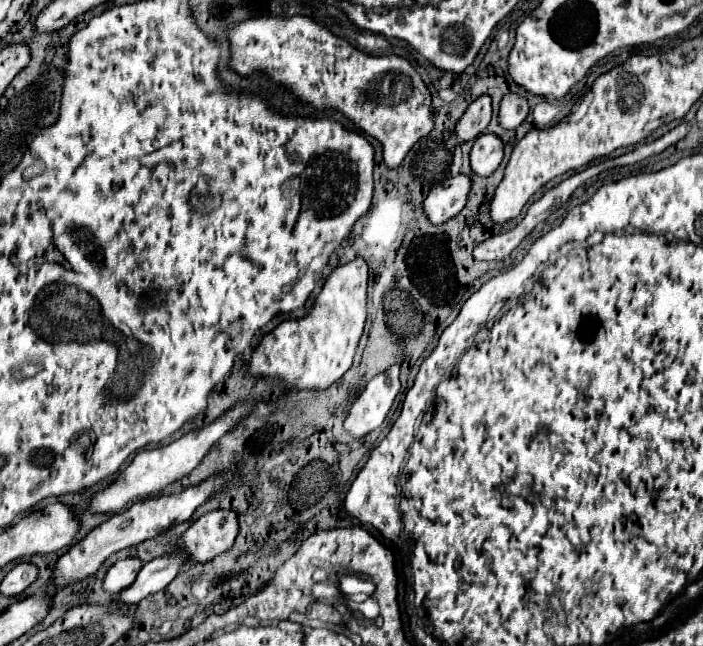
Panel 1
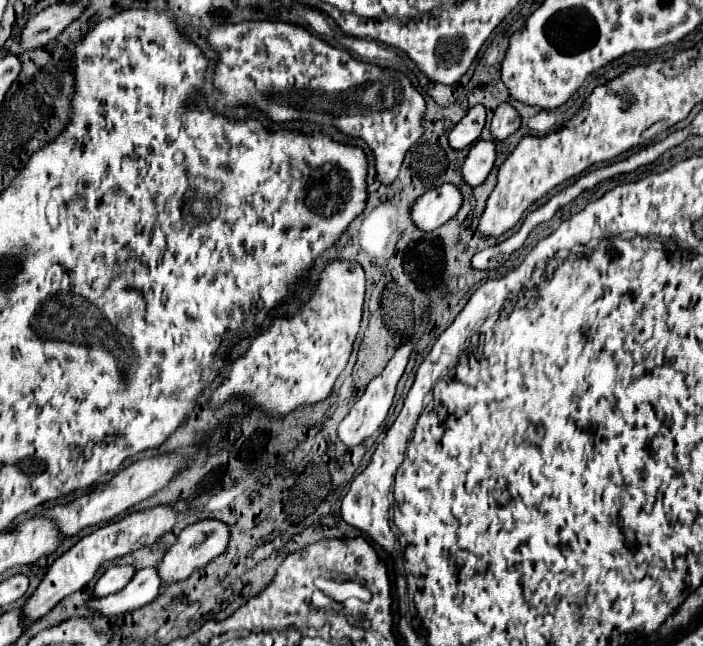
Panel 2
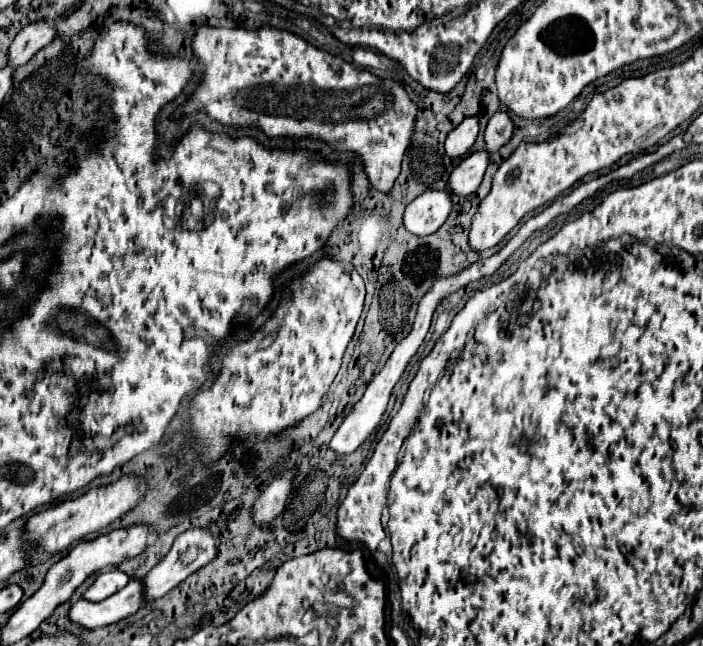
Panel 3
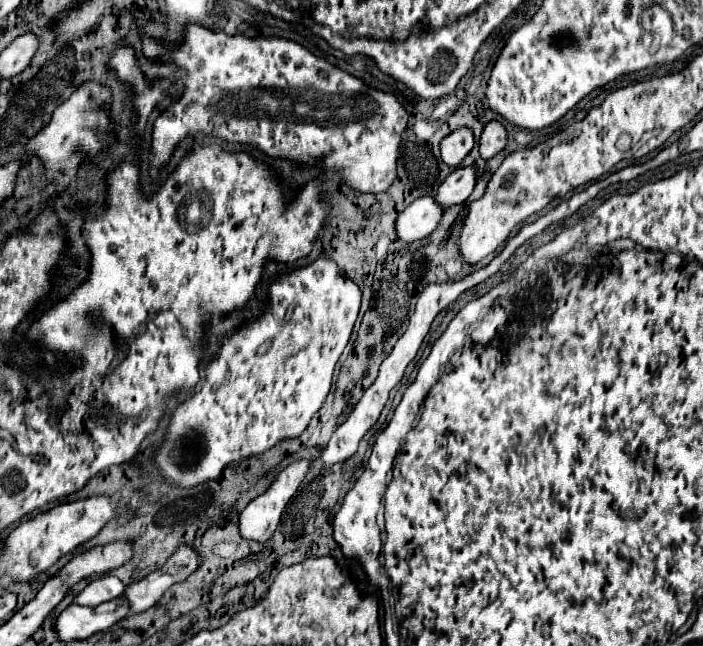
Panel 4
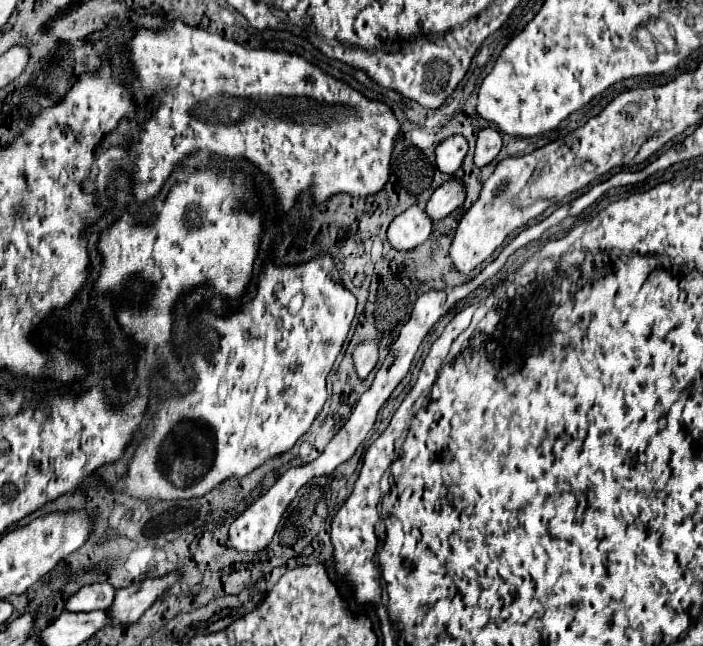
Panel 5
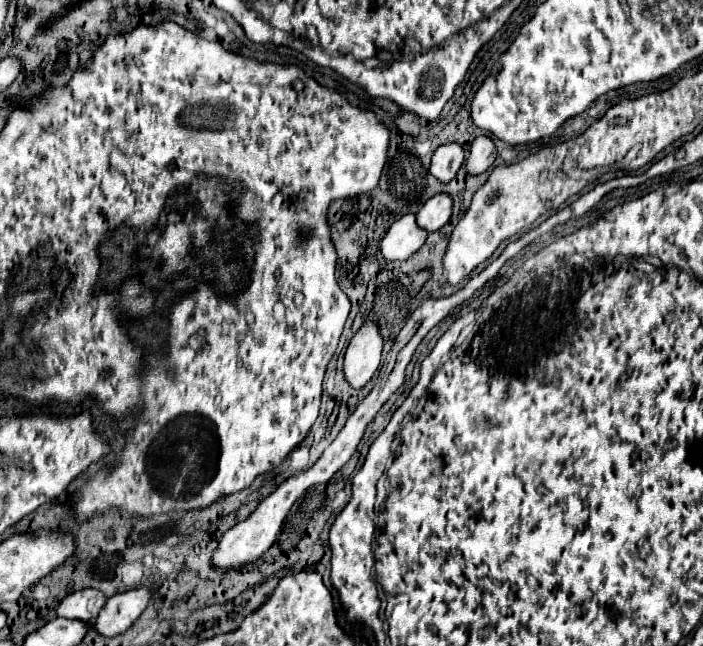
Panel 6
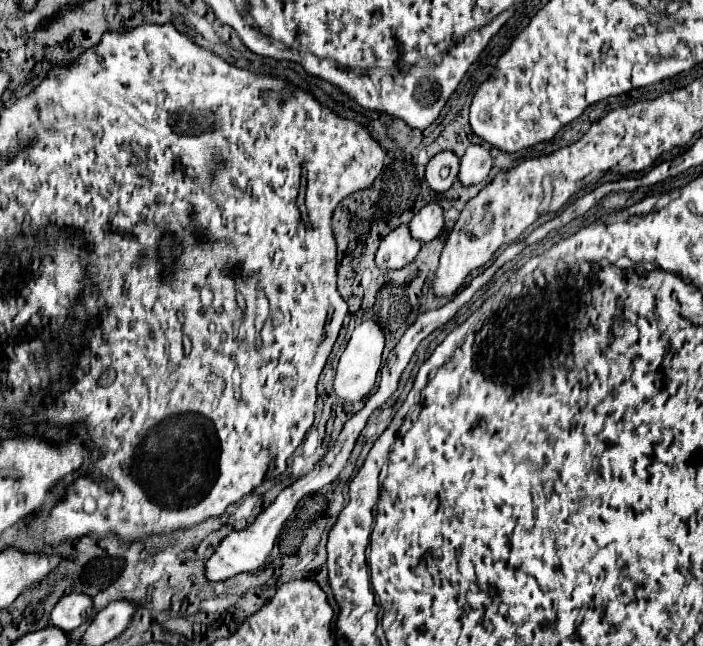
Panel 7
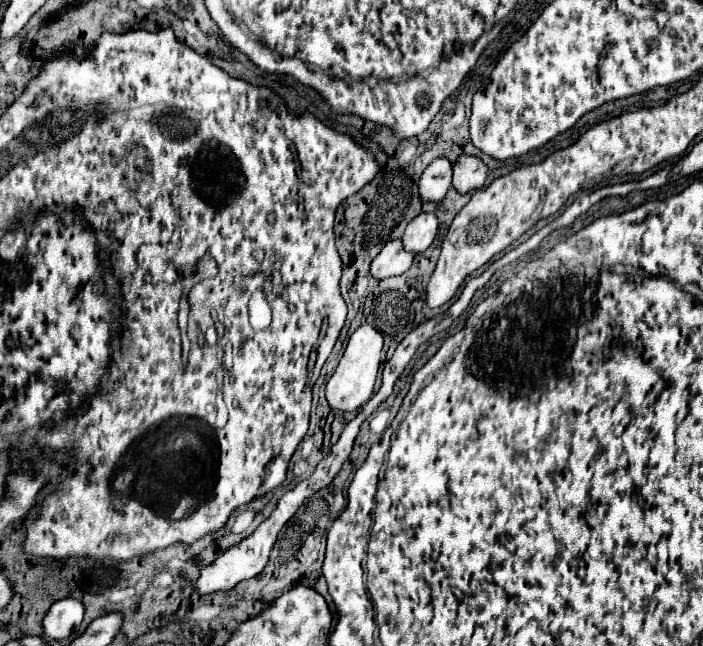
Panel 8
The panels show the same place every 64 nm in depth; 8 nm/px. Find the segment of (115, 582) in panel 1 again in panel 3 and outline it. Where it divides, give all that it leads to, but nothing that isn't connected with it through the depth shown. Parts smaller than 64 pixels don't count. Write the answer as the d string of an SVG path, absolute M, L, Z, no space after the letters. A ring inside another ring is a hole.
M112 570L112 572L102 572L96 576L96 580L92 582L92 586L82 594L84 600L88 602L100 602L106 600L108 596L120 592L126 584L128 584L128 576L120 570Z

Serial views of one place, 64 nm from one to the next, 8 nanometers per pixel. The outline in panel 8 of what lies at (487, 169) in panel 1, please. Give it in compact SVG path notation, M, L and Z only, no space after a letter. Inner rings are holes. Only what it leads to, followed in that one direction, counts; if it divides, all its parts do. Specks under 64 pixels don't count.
M420 214L416 216L408 226L406 232L402 236L402 246L404 250L412 252L414 256L424 254L424 250L428 250L428 246L432 244L434 236L438 230L438 220L434 214Z

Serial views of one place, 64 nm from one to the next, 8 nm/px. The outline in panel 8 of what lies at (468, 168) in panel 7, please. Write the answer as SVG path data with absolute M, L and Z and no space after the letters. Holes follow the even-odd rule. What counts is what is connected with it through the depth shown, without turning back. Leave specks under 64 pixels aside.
M460 156L454 164L452 188L458 194L468 194L472 190L480 190L486 184L488 168L478 156Z

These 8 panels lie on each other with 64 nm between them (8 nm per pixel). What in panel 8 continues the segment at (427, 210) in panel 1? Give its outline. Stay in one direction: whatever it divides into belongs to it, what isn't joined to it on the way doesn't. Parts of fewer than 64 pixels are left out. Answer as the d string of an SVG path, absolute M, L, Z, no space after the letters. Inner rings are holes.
M392 240L392 242L386 242L382 252L372 260L370 276L376 280L400 276L412 266L412 262L414 258L410 256L410 252L404 252L400 240Z

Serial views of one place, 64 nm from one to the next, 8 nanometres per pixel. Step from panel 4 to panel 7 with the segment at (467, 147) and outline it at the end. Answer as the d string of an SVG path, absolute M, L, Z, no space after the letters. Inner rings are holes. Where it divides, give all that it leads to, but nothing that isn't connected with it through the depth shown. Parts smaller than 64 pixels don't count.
M440 152L436 154L428 166L426 166L426 174L424 174L424 180L428 184L428 188L436 194L442 194L442 192L448 192L450 186L454 184L456 180L456 172L458 172L458 158L452 154L452 152Z

